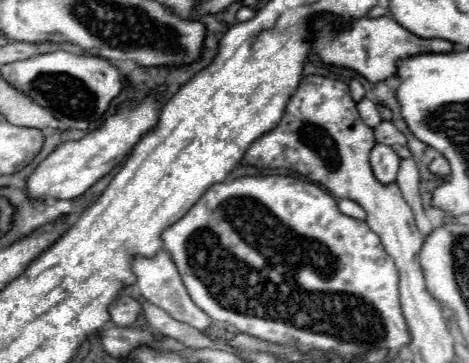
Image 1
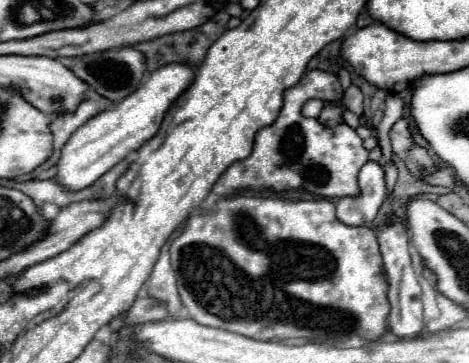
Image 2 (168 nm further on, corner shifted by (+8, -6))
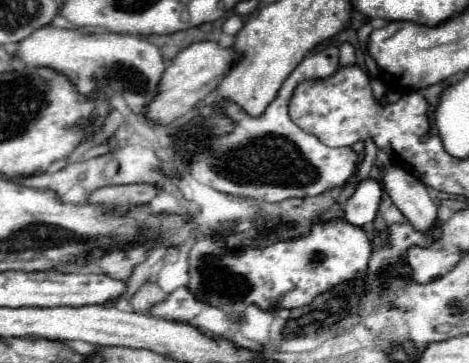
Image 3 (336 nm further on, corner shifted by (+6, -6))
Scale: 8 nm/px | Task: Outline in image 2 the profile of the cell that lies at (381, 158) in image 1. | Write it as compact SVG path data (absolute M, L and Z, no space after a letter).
M368 161L358 175L360 193L354 197L342 197L336 201L336 215L344 225L370 225L378 215L380 205L386 199L384 169Z

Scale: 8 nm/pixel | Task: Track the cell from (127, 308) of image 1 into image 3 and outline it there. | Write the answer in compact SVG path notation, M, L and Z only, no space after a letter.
M182 287L182 289L176 289L174 293L170 293L164 301L152 305L150 315L170 319L170 321L188 323L204 307L206 307L206 303L198 303L198 299L194 299L194 295L190 295L190 291L186 291L186 287Z

